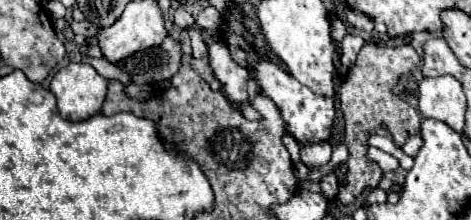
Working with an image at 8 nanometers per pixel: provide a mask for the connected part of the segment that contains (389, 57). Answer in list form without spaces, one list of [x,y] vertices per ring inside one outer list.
[[[364,44],[356,64],[350,68],[348,76],[344,78],[344,84],[338,90],[338,98],[342,104],[342,114],[346,120],[346,144],[350,150],[348,158],[348,174],[344,178],[344,186],[340,188],[338,200],[342,204],[354,202],[356,196],[362,194],[364,188],[376,188],[378,186],[378,168],[376,164],[366,160],[366,138],[382,124],[388,124],[390,134],[394,136],[394,142],[402,146],[408,136],[418,134],[420,130],[420,116],[418,112],[404,100],[400,100],[392,88],[400,78],[406,78],[412,74],[412,70],[418,66],[420,58],[412,46],[396,46],[396,48],[380,48],[376,44]]]

